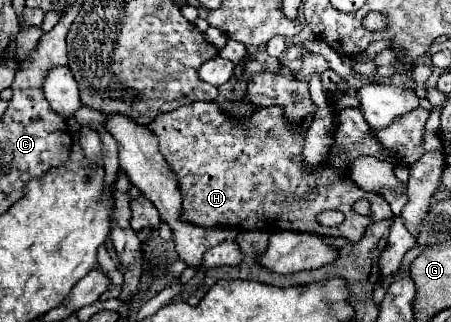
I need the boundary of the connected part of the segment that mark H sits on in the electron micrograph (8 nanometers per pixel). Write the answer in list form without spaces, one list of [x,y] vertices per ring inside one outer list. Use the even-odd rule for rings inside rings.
[[[195,102],[181,106],[173,112],[159,114],[147,126],[159,138],[159,152],[169,162],[171,170],[179,178],[179,188],[183,194],[183,220],[197,224],[197,226],[229,226],[229,228],[243,228],[243,230],[299,230],[299,232],[313,232],[321,236],[333,238],[347,238],[349,242],[359,242],[365,234],[365,228],[373,220],[391,218],[393,212],[389,204],[375,192],[359,190],[359,186],[343,172],[329,168],[327,162],[305,168],[303,166],[303,142],[305,130],[299,126],[289,126],[283,122],[283,108],[271,106],[261,108],[251,114],[251,118],[243,122],[229,120],[215,102]],[[359,198],[367,198],[371,202],[371,216],[359,216],[353,210],[353,204]],[[321,210],[339,210],[345,214],[345,220],[337,228],[325,228],[317,222],[317,214]]]

